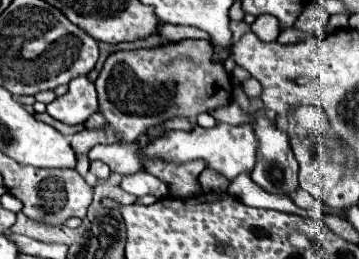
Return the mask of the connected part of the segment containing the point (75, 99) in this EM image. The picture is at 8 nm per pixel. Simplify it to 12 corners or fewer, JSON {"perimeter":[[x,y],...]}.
{"perimeter":[[72,79],[66,95],[48,105],[48,115],[82,125],[98,111],[96,87]]}

